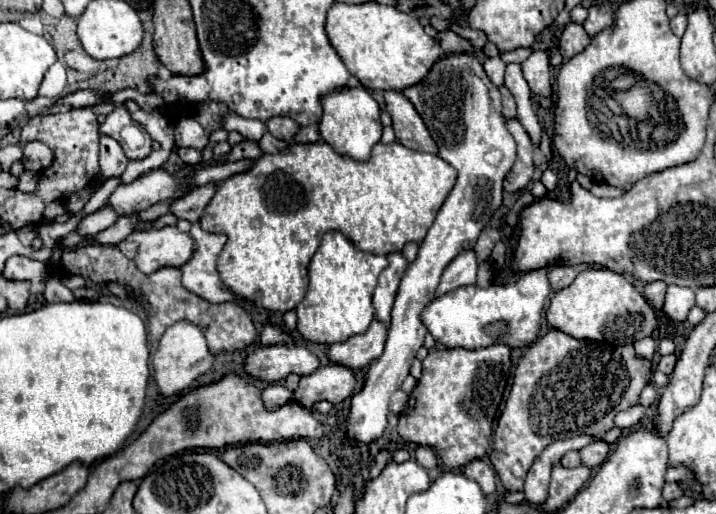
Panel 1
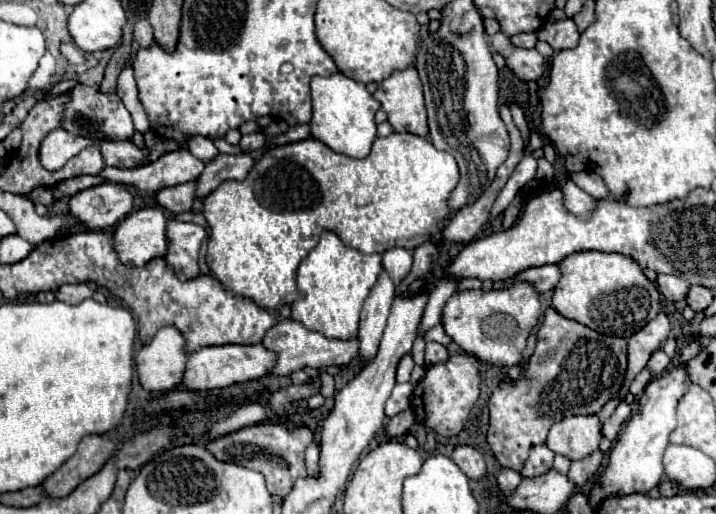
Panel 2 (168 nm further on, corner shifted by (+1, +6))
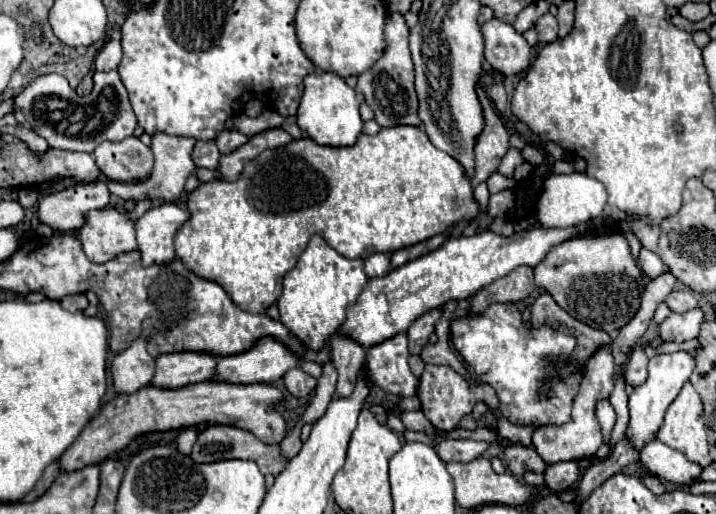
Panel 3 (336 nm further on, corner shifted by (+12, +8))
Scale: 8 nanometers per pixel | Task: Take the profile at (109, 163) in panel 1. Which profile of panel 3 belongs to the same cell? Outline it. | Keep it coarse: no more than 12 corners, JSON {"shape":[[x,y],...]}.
{"shape":[[134,136],[98,144],[92,156],[108,180],[146,180],[152,150]]}

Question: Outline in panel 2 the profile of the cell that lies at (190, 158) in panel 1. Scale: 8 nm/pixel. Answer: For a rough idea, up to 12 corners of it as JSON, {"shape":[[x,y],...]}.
{"shape":[[195,136],[189,152],[201,162],[211,162],[219,150],[211,138]]}

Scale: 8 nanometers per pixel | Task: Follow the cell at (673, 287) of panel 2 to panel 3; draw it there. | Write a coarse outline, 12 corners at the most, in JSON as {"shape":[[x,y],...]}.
{"shape":[[640,250],[638,266],[648,278],[662,276],[666,266],[660,256]]}

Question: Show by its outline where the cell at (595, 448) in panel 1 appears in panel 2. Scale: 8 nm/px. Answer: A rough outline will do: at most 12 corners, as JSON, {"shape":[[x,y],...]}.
{"shape":[[599,450],[571,462],[567,478],[583,486],[597,474],[603,454]]}

